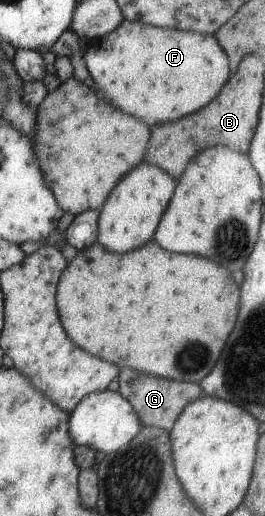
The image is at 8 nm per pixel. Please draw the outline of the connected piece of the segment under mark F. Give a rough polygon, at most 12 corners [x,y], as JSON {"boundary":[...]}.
{"boundary":[[121,20],[82,59],[115,108],[173,121],[230,74],[213,35]]}

